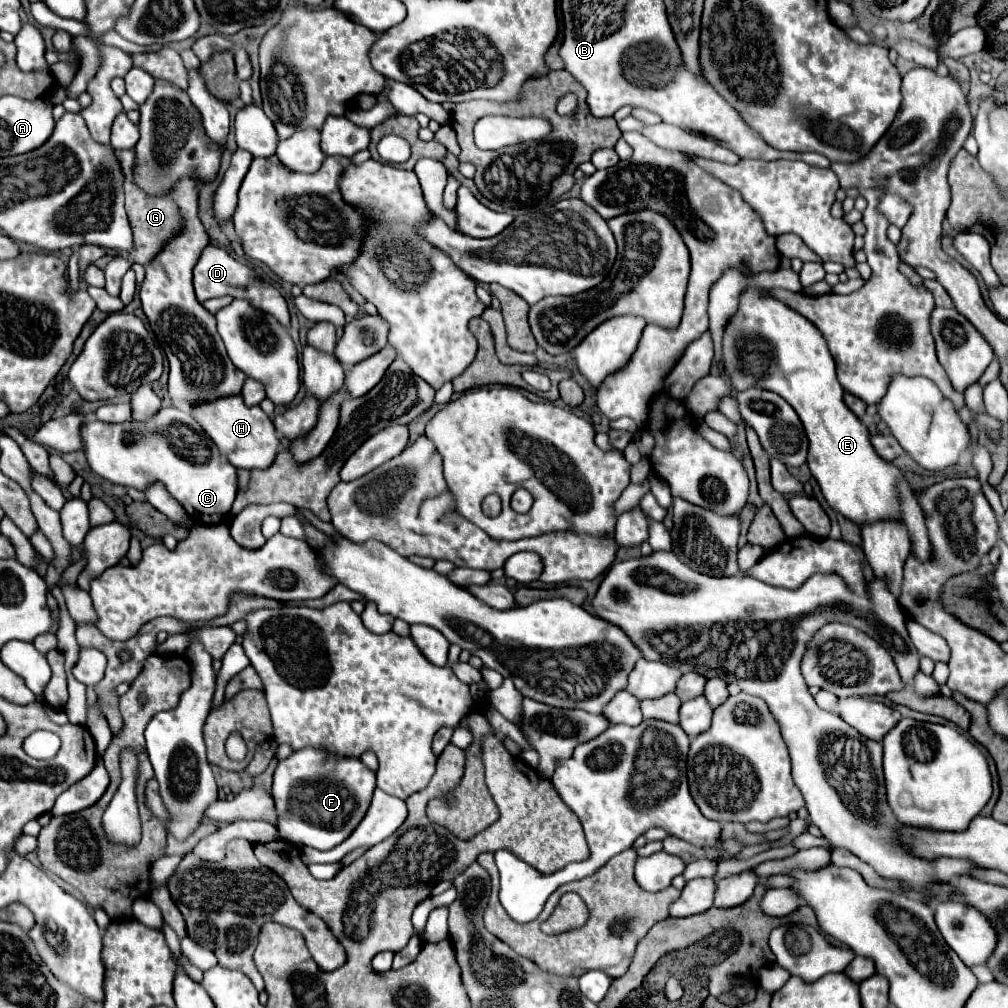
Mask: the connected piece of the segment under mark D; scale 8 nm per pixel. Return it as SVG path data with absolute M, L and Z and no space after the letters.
M207 245L203 249L203 253L193 269L193 285L195 285L195 295L197 295L199 303L213 299L213 297L223 297L223 295L231 295L233 299L247 299L247 301L251 301L251 305L255 309L259 309L267 315L273 315L285 329L291 327L291 317L289 317L289 309L287 309L283 295L271 283L261 281L253 269L235 261L227 251L219 249L215 245Z

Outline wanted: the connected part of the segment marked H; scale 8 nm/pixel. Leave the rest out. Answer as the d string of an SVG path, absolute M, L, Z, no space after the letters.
M229 395L225 399L215 399L211 403L201 403L199 407L189 409L203 427L203 431L215 441L221 455L225 455L229 463L237 469L265 469L275 461L275 455L279 451L279 439L273 421L261 407L247 407L241 395Z

